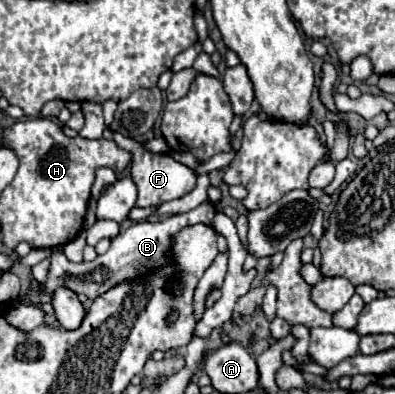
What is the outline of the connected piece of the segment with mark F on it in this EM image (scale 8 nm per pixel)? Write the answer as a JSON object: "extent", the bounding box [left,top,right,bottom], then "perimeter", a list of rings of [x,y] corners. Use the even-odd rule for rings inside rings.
{"extent":[112,133,196,207],"perimeter":[[[112,133],[112,135],[114,135],[114,141],[118,145],[122,145],[122,149],[130,149],[130,153],[132,153],[130,175],[132,175],[136,187],[138,187],[136,207],[158,207],[160,203],[170,201],[170,199],[178,199],[178,197],[182,197],[182,195],[186,195],[188,191],[194,189],[196,175],[194,175],[194,171],[190,167],[174,161],[166,153],[160,153],[160,155],[148,153],[146,149],[142,149],[142,145],[138,141],[128,139],[128,137],[122,137],[120,133]]]}

